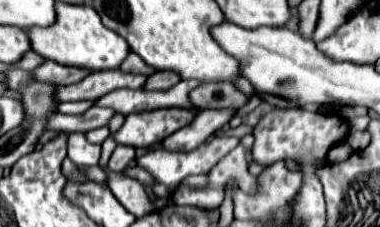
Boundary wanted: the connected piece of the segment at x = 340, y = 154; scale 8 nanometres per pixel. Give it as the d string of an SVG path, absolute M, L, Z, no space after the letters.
M344 144L344 146L336 146L336 148L332 148L330 152L328 152L328 164L330 162L344 162L344 160L348 160L350 156L352 156L352 148L348 146L348 144Z

